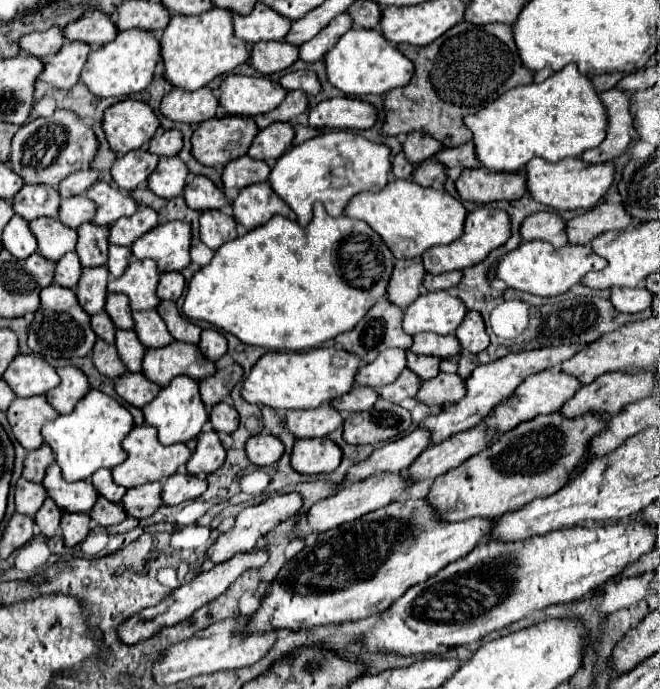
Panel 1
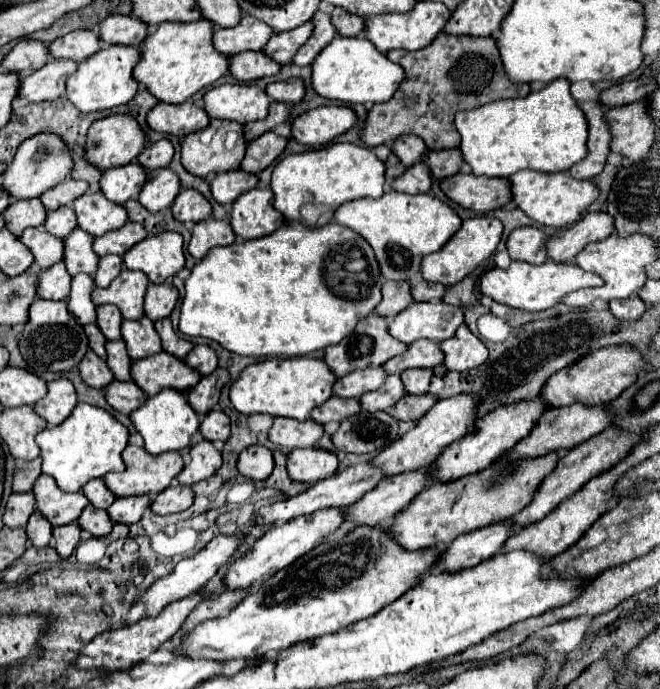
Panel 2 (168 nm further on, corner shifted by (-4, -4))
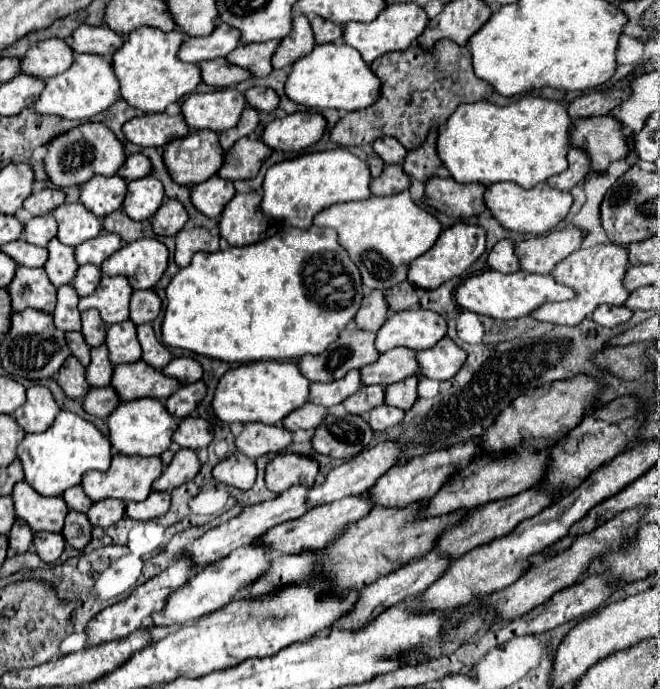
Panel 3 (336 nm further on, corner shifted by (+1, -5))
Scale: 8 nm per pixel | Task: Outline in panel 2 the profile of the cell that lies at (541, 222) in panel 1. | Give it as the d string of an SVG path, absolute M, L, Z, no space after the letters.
M531 226L517 228L507 238L507 252L511 260L521 260L529 264L543 264L545 262L545 240L547 236Z

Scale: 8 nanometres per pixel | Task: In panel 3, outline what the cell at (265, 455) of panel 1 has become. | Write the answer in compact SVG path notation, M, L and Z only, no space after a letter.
M234 453L214 467L214 479L238 489L250 489L256 483L256 463L244 453Z

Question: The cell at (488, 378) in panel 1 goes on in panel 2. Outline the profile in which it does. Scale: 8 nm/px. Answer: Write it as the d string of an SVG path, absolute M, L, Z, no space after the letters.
M459 394L455 398L447 398L447 400L439 400L419 422L413 430L409 430L407 434L399 436L397 440L393 440L385 450L381 450L375 458L373 458L373 466L381 468L383 476L395 476L395 474L403 474L403 472L411 472L411 470L419 470L429 466L441 448L449 446L451 442L463 438L469 428L475 424L475 416L473 416L473 408L477 406L477 400Z

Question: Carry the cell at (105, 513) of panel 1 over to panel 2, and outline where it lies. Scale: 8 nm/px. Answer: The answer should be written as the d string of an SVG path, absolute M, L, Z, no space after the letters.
M91 504L85 506L85 510L81 512L81 516L77 518L77 524L81 526L81 530L89 532L95 538L107 536L111 532L111 520L107 516L105 510L97 510Z

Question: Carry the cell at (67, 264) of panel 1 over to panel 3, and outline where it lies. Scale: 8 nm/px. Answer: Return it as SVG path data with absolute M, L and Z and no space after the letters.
M18 267L8 291L14 311L32 307L52 313L56 307L56 287L50 283L44 267Z

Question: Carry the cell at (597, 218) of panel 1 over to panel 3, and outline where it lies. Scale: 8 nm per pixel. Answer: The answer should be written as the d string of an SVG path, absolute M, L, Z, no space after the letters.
M570 223L560 231L552 231L542 237L520 241L516 245L516 255L524 271L550 273L562 259L566 259L572 251L580 249L584 237L586 237L586 229L580 229Z

